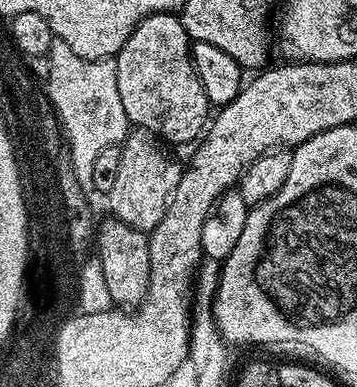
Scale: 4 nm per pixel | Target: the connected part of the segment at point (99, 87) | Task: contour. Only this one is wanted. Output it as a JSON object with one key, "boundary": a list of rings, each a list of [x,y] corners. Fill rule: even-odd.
{"boundary":[[[57,40],[50,48],[54,51],[51,93],[61,107],[57,121],[68,143],[68,157],[74,175],[80,188],[86,192],[91,189],[92,160],[96,160],[104,148],[123,143],[128,133],[124,104],[120,104],[120,88],[116,88],[116,68],[109,58],[84,60],[84,56],[76,56],[68,44]]]}

